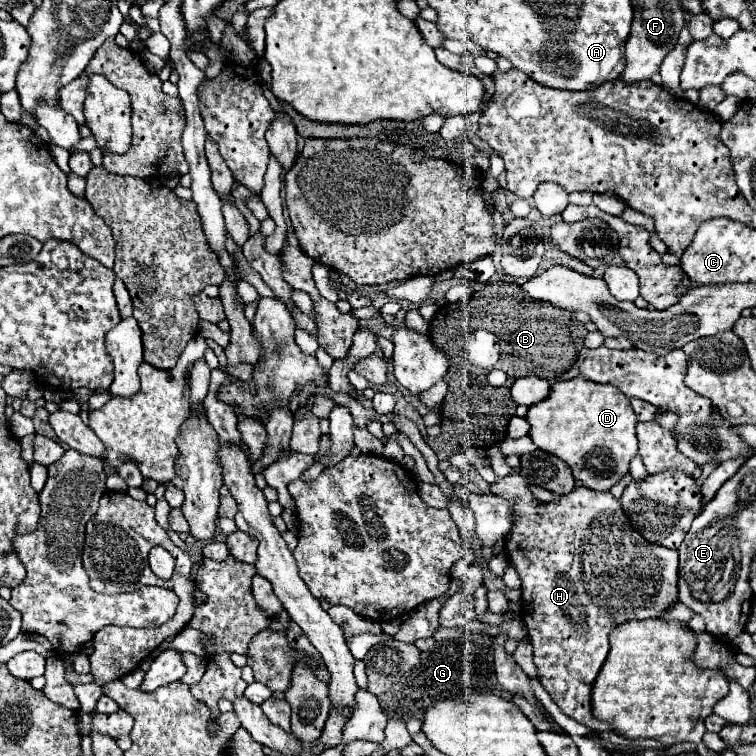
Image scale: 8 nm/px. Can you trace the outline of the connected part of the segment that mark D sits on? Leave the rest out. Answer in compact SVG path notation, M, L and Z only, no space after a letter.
M583 376L559 380L551 386L551 396L533 404L525 418L531 424L533 444L567 462L577 486L597 492L609 490L627 474L629 462L637 454L635 412L629 398L613 384L597 384Z

